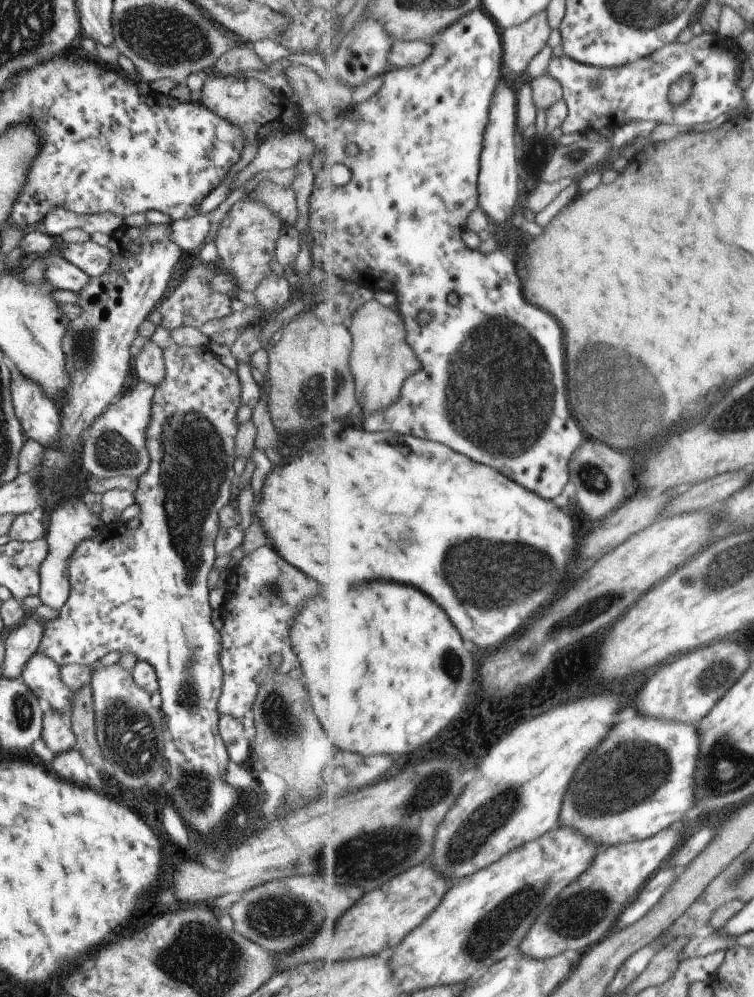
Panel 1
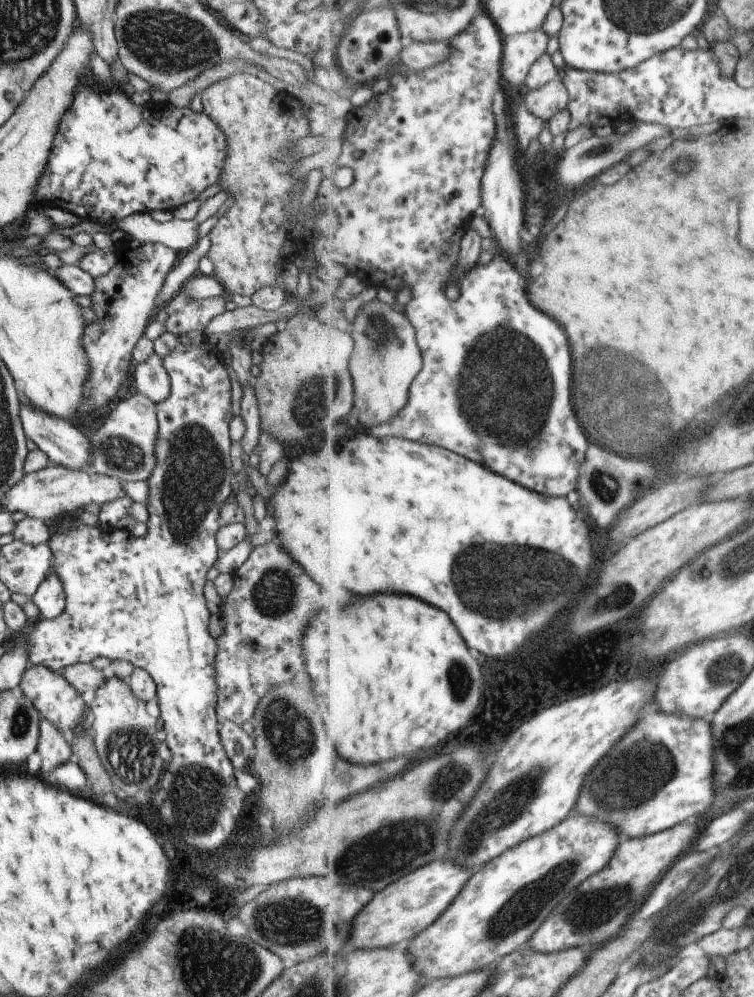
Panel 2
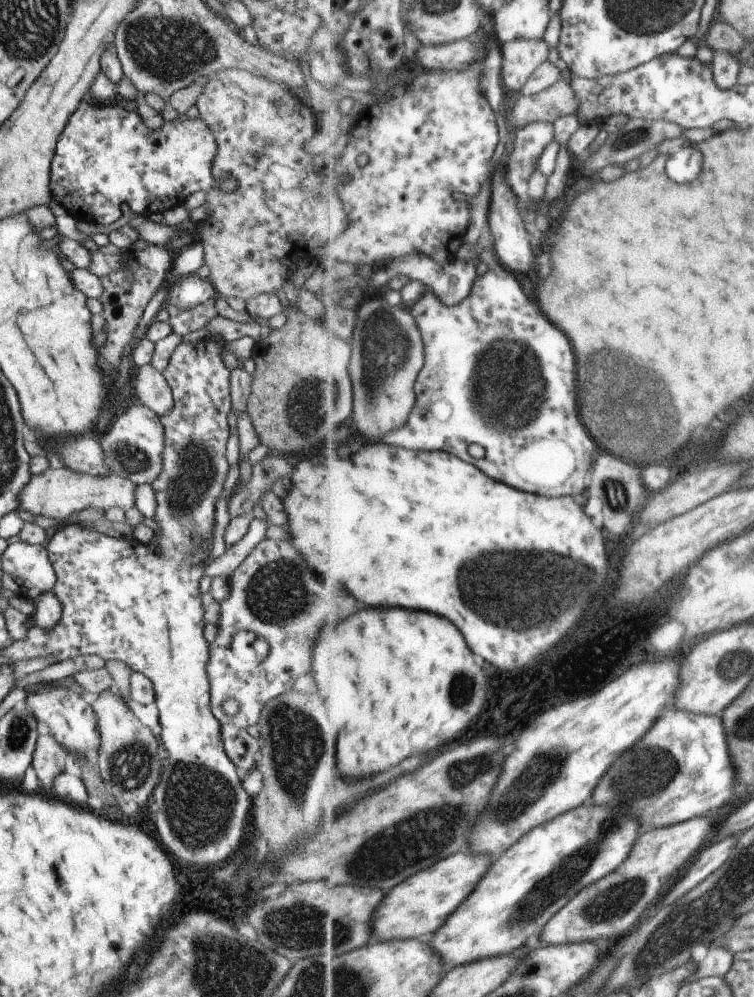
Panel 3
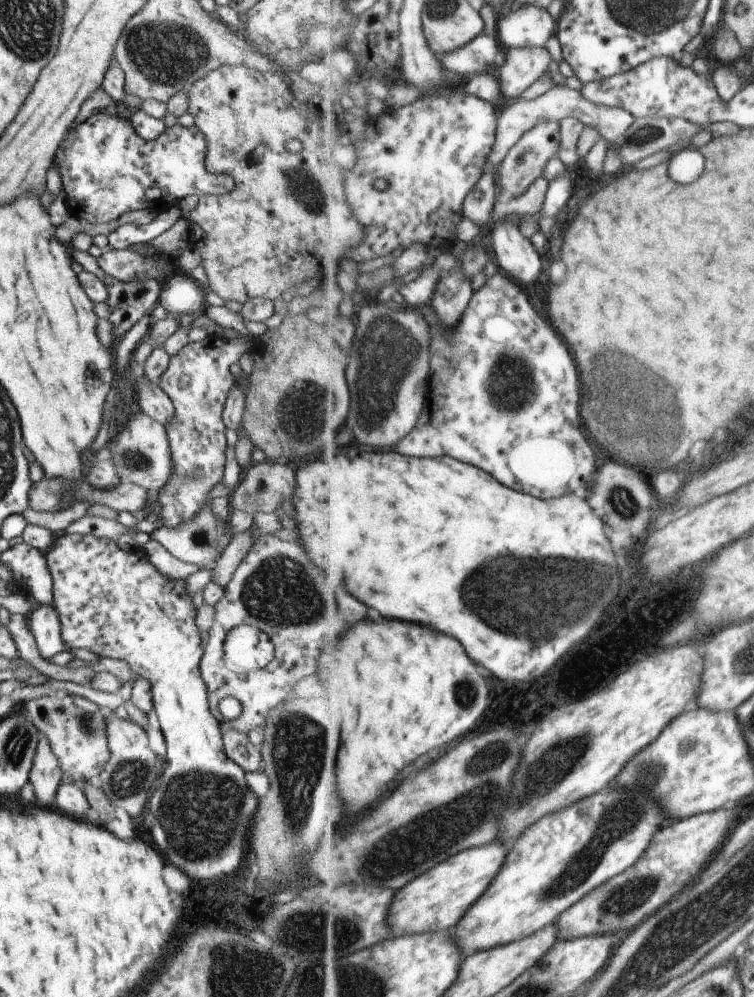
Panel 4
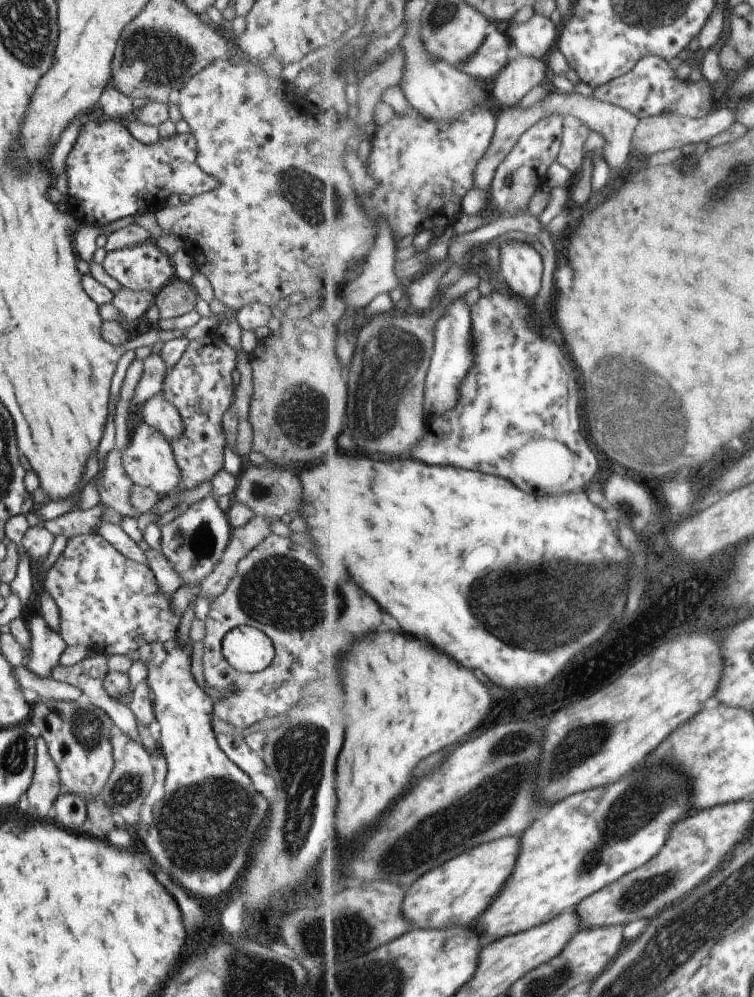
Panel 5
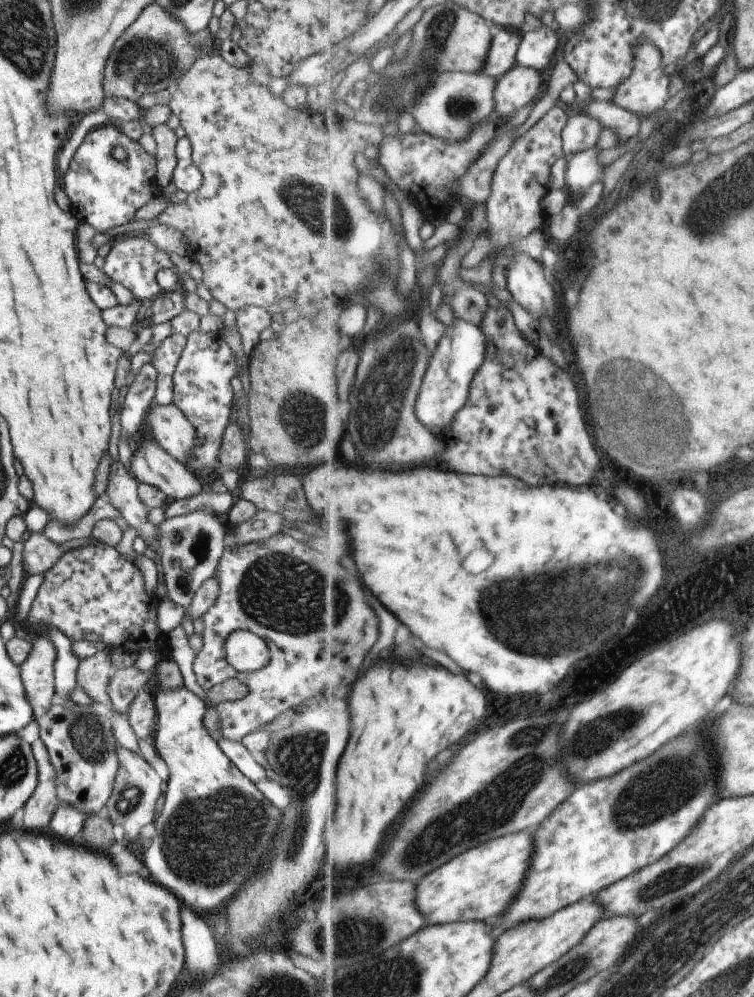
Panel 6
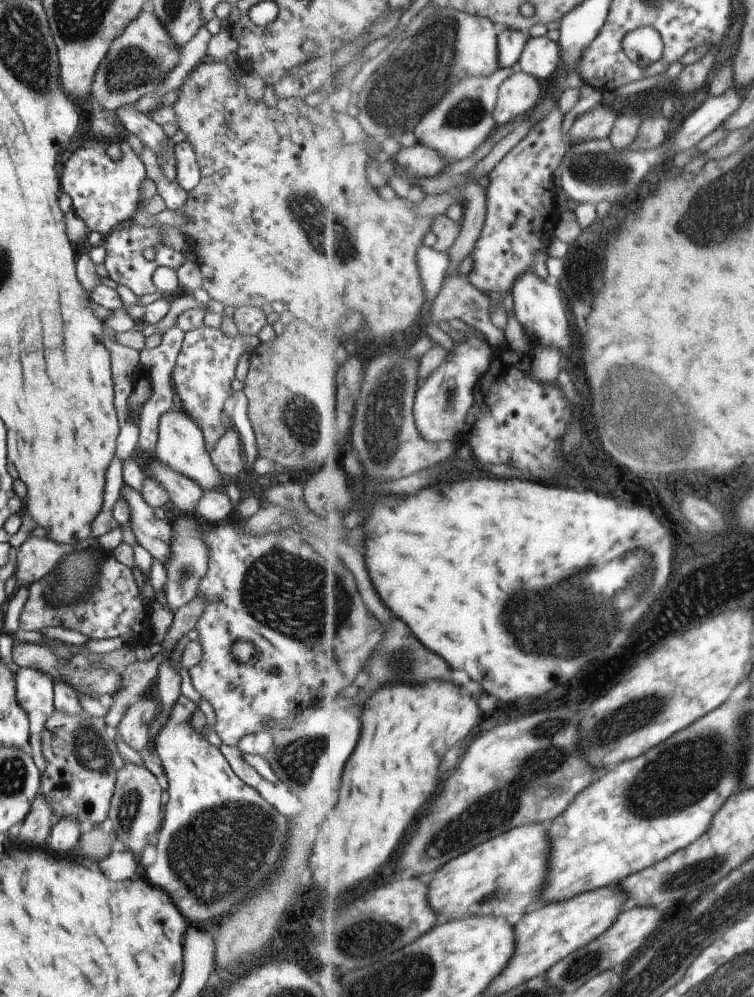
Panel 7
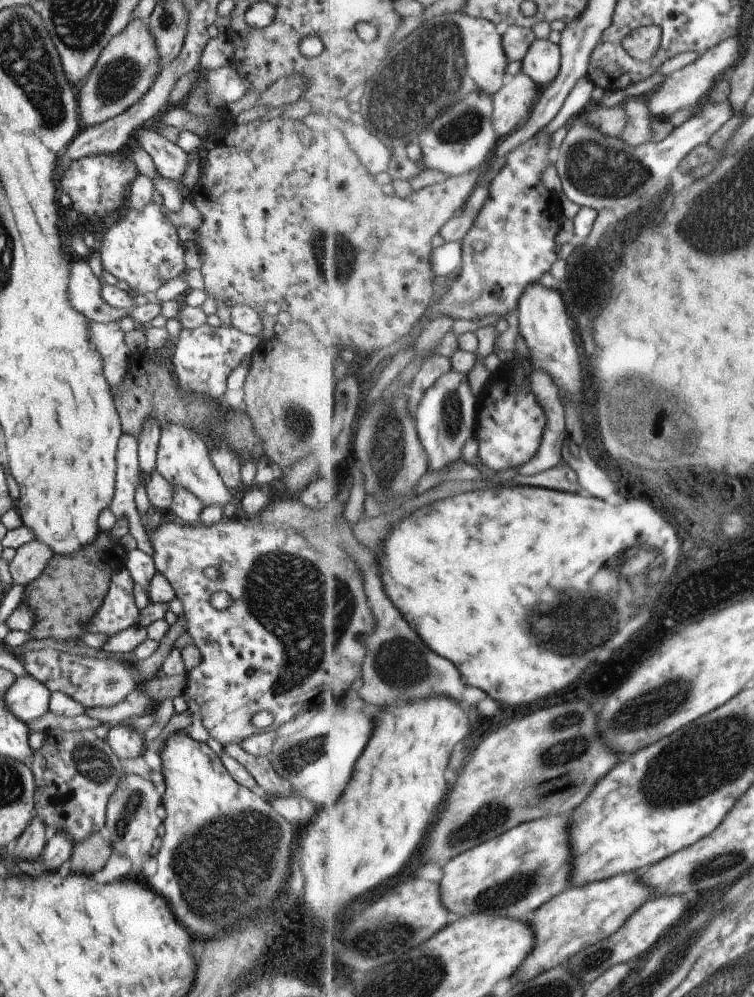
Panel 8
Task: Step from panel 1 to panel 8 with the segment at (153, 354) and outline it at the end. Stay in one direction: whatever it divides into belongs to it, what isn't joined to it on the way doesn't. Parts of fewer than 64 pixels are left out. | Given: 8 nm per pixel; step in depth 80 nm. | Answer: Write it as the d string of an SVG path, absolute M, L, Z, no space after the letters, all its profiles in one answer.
M165 423L160 430L156 446L156 472L167 482L191 492L202 506L209 504L223 507L234 496L225 488L208 455L209 444L200 432L183 425Z

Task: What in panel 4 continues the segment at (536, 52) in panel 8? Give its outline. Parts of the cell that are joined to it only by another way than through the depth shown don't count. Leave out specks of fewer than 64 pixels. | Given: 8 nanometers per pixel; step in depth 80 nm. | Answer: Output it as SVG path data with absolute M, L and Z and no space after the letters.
M525 3L498 19L498 38L505 47L545 47L558 21L546 9Z

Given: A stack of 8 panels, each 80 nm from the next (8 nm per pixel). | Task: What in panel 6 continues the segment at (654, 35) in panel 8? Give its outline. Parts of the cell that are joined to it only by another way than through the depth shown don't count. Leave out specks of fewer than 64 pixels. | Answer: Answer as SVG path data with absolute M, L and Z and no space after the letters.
M652 41L640 43L636 47L636 59L634 60L635 67L632 75L625 82L622 82L614 90L614 97L611 99L619 106L630 110L647 118L655 116L661 112L661 108L665 106L665 102L669 100L669 78L671 76L665 74L663 70L663 55L661 49Z

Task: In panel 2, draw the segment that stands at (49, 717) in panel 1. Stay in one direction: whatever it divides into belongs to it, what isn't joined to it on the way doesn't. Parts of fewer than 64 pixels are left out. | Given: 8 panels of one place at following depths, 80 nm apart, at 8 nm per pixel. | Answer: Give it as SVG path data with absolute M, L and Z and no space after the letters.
M40 719L38 724L37 752L40 756L40 773L47 774L53 767L71 760L73 750L65 734L60 733L48 720Z

